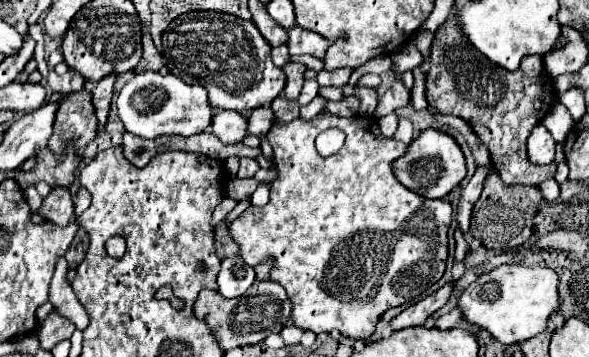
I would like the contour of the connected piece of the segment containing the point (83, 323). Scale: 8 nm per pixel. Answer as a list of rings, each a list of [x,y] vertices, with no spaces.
[[[59,256],[53,274],[53,282],[51,282],[49,302],[53,304],[55,310],[61,310],[61,314],[65,314],[79,330],[85,330],[89,326],[89,314],[77,300],[72,285],[67,280],[67,272],[69,272],[67,260],[65,260],[65,256]]]

